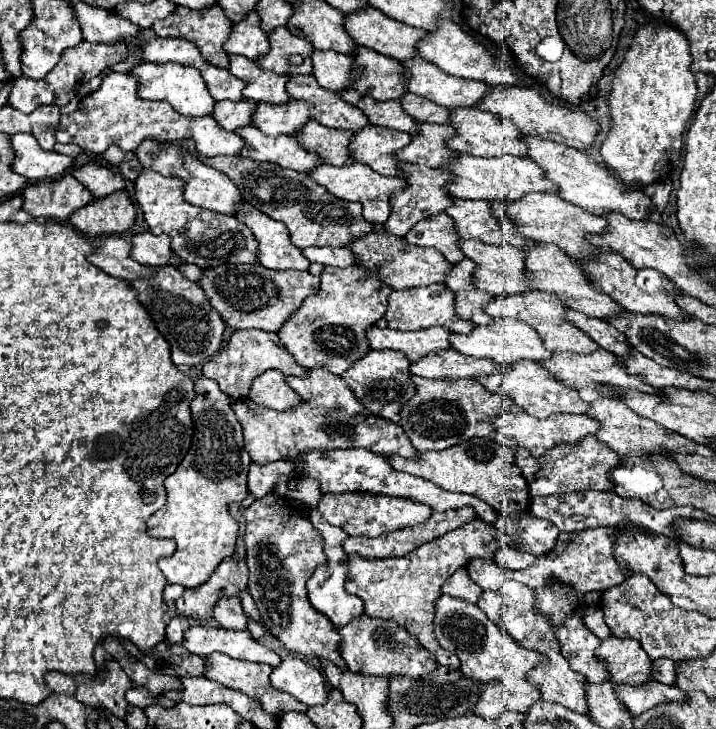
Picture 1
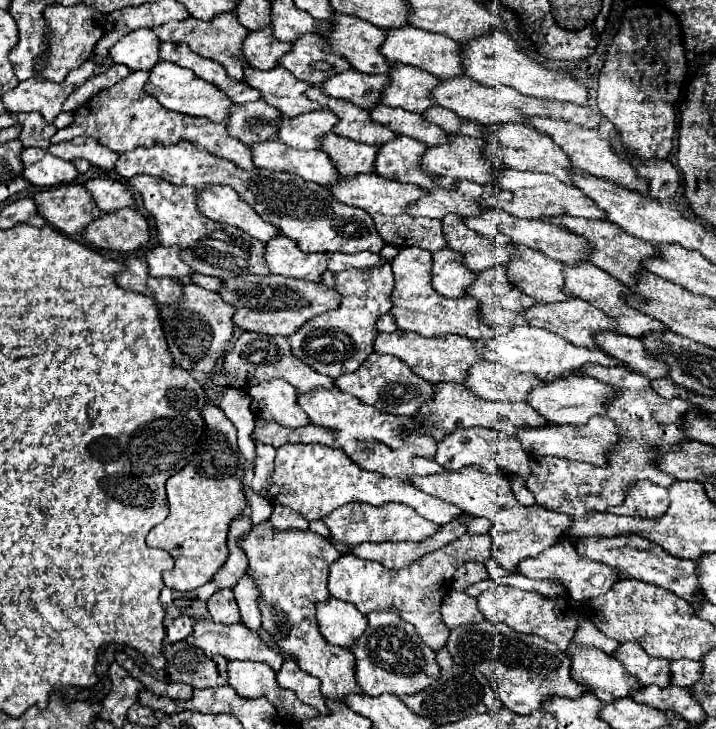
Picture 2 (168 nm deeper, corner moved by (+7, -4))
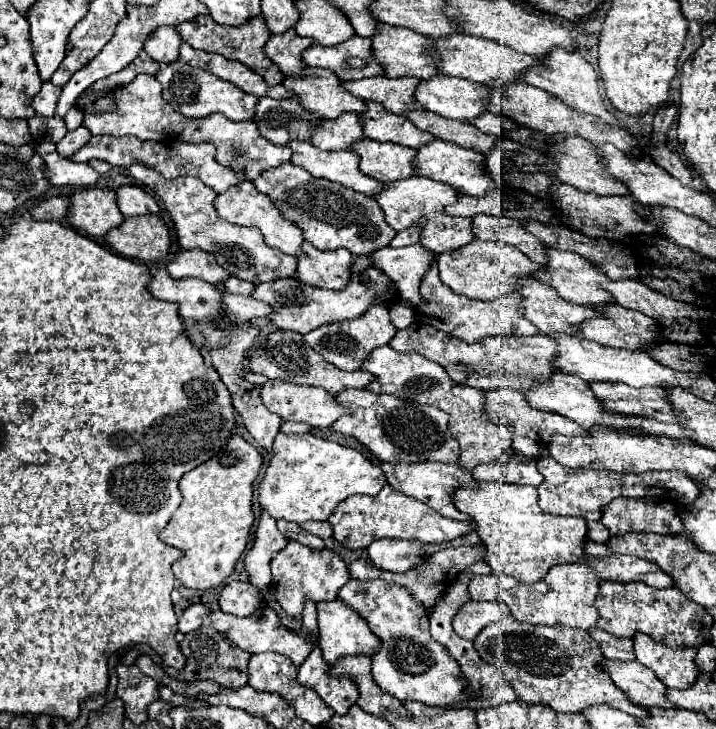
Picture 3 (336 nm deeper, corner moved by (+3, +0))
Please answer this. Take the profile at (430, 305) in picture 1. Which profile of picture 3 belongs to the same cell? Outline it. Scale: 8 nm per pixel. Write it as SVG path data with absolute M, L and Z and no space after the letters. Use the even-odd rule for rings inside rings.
M433 264L429 268L429 272L425 274L425 278L421 282L421 296L423 296L423 302L415 308L419 322L423 322L423 324L431 322L431 326L435 326L443 332L449 332L461 340L467 340L471 344L481 342L483 338L489 338L489 336L531 336L537 332L537 330L533 330L535 326L531 322L523 320L523 316L519 314L519 306L523 300L523 296L519 296L519 292L511 292L493 302L471 300L467 296L455 294L451 288L441 284L439 274L437 274L437 264Z

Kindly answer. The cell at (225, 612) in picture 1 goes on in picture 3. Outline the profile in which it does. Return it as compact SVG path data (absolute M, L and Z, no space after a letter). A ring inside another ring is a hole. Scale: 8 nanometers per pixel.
M229 582L221 592L219 606L233 616L251 616L265 606L265 594L249 582Z

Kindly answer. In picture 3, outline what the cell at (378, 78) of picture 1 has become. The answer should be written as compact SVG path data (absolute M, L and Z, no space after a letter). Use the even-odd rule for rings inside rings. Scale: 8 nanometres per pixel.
M439 74L419 84L415 100L417 104L425 106L425 110L437 112L445 118L471 122L473 118L487 112L489 94L491 90L485 84Z

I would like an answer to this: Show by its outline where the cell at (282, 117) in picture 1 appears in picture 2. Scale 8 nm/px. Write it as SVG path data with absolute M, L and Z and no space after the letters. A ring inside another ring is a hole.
M313 110L295 118L279 120L277 138L291 148L319 148L319 138L329 134L337 118L329 110Z

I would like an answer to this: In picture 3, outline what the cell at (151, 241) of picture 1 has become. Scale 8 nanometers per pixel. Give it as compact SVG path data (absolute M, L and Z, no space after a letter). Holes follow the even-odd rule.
M179 250L175 260L167 264L167 272L171 278L201 278L211 284L225 282L231 274L223 270L215 256L203 250Z

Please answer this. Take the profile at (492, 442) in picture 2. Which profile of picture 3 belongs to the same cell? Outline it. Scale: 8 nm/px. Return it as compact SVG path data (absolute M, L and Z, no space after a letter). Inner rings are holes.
M383 346L383 348L377 348L377 350L371 354L371 358L367 358L367 364L363 364L361 370L367 370L367 372L371 372L371 374L375 376L375 380L371 382L371 392L377 392L377 394L395 394L395 396L399 396L399 398L415 400L415 402L419 402L419 404L431 404L431 406L447 412L447 414L450 415L448 424L449 431L455 436L455 440L457 440L459 446L461 446L461 464L459 464L459 466L471 470L471 468L475 468L475 466L479 466L479 464L497 460L503 452L511 450L511 436L513 436L513 434L511 434L507 428L501 428L501 426L497 426L495 422L491 422L491 420L487 418L487 412L483 410L483 406L485 406L483 390L469 388L469 386L465 386L465 384L455 384L455 382L447 376L445 368L441 368L439 364L423 358L421 354L415 354L415 352L395 352L391 346Z

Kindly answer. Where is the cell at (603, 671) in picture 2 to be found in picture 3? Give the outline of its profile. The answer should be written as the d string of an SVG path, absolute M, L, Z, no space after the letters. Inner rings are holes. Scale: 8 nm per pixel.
M605 660L603 668L613 682L627 692L631 702L643 708L677 708L667 698L667 686L655 676L655 672L639 662L613 662Z

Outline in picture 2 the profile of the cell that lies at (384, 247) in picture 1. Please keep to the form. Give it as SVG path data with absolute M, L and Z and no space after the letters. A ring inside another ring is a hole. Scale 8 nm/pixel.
M443 248L433 252L433 268L431 268L431 286L435 292L447 298L465 296L465 288L475 280L475 272L463 268L463 262L455 252Z

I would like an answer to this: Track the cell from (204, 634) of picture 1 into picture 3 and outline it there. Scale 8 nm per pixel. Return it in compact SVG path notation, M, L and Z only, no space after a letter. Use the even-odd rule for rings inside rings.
M263 608L263 612L255 612L255 614L245 616L245 618L237 618L237 616L231 616L231 614L225 614L225 612L211 612L211 624L213 624L213 628L217 628L217 632L223 632L239 648L243 648L251 654L277 652L277 654L283 654L283 656L291 658L295 666L301 666L303 660L315 648L315 640L311 642L311 638L307 634L281 626L281 618L271 608Z

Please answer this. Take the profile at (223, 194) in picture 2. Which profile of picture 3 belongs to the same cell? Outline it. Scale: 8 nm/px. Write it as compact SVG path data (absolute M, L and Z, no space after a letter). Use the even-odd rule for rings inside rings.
M243 180L237 186L231 186L227 192L219 194L213 204L215 204L217 214L223 220L239 224L239 226L257 226L261 230L263 238L265 238L265 244L269 244L271 248L277 248L283 254L291 254L291 256L301 256L303 254L303 250L301 250L303 232L299 230L299 226L291 224L289 220L285 220L281 216L281 212L277 210L277 206L271 202L271 198L265 196L265 194L261 194L261 192L257 192L257 188L255 188L253 182Z

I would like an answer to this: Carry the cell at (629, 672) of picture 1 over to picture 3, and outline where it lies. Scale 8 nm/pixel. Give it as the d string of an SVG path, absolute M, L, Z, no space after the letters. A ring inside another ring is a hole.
M637 632L633 636L637 662L651 668L663 684L669 688L689 688L697 676L699 668L695 664L697 648L669 648L665 644L655 642L649 634Z

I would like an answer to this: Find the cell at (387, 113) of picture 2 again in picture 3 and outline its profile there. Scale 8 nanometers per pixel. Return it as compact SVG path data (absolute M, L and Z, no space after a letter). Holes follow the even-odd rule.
M415 110L407 114L407 118L419 128L431 132L439 140L447 140L453 144L459 144L463 148L473 148L477 152L489 152L499 136L491 136L475 128L473 124L463 124L459 120L447 120L439 114L433 114L429 110Z

